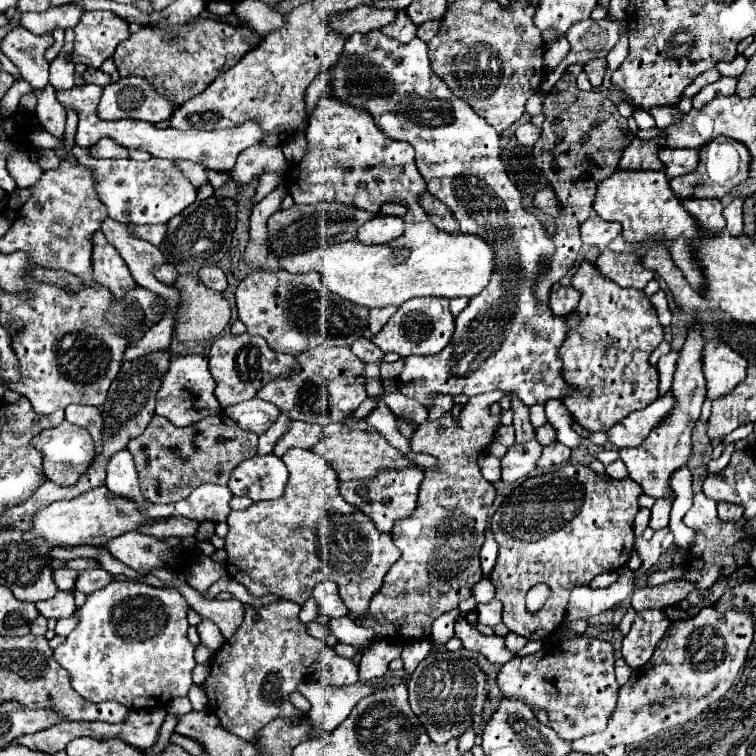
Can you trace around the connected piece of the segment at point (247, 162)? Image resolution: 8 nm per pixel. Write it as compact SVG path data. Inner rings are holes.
M253 145L243 153L239 153L231 179L237 185L249 185L255 177L261 177L267 171L281 171L281 169L287 169L287 161L283 157L281 147Z

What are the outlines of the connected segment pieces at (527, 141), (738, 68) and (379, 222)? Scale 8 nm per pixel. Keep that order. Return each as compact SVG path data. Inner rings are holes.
M525 123L525 125L517 127L515 137L517 137L517 141L519 141L521 145L533 147L535 141L541 137L541 127L537 127L537 125L533 125L533 123Z
M737 55L733 61L729 63L717 63L717 71L723 75L723 77L739 77L743 71L745 71L745 65L747 65L747 59L743 55Z
M373 217L357 231L355 239L365 245L389 243L403 233L403 227L405 225L401 225L401 221L397 221L397 217Z

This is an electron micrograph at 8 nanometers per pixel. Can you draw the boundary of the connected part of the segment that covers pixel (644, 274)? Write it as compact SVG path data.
M605 249L597 261L595 267L599 269L599 273L613 281L619 287L637 287L643 289L653 277L655 273L645 269L639 261L637 261L637 253L615 253Z

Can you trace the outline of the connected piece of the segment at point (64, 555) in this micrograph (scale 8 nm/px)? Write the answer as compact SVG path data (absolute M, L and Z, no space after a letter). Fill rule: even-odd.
M69 547L69 549L57 549L57 553L53 553L53 557L57 557L59 561L69 561L69 559L77 559L77 557L93 557L101 563L101 567L105 567L109 573L113 575L125 575L129 579L133 579L133 575L137 573L135 569L123 565L121 561L117 561L105 547Z

